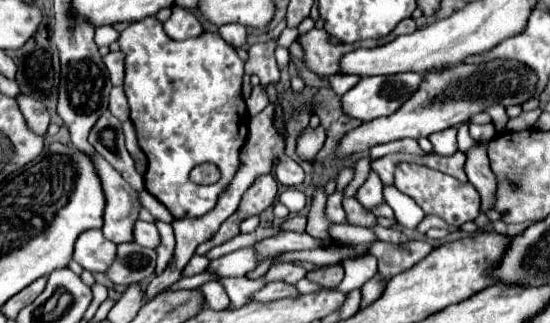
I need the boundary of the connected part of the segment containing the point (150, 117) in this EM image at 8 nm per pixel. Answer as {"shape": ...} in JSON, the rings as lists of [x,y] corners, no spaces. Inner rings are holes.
{"shape":[[[145,17],[131,23],[117,39],[125,53],[125,95],[131,109],[131,121],[137,129],[139,145],[149,159],[145,173],[145,189],[157,197],[175,219],[197,219],[207,215],[219,195],[229,187],[239,169],[239,151],[247,139],[249,113],[241,95],[243,61],[235,49],[219,35],[203,31],[199,37],[173,41],[163,31],[163,23],[155,17]],[[197,163],[215,163],[221,169],[221,179],[215,185],[197,185],[189,179]]]}

